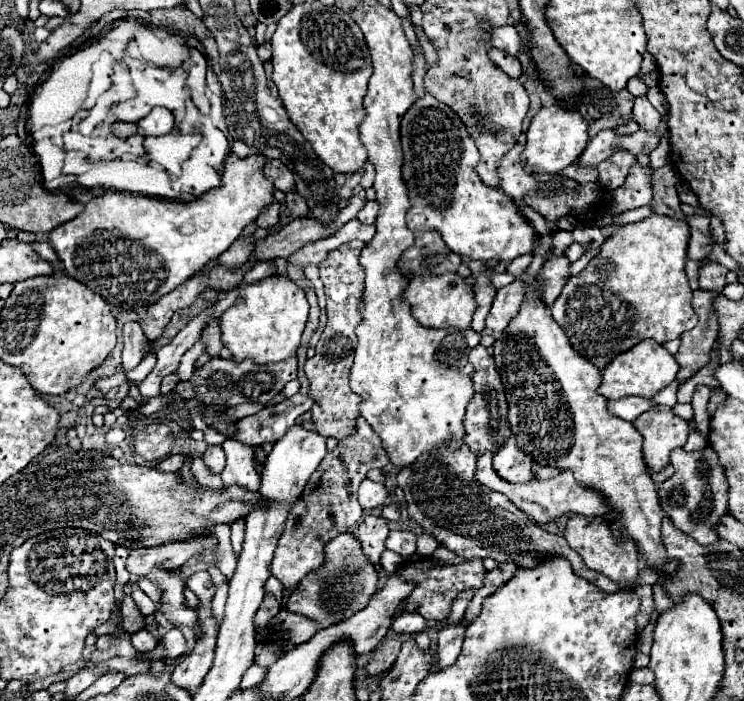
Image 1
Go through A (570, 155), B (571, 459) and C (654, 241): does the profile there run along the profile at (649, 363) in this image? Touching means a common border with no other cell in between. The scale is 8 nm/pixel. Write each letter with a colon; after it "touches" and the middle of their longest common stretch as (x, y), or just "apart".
A: apart
B: touches (599, 385)
C: touches (630, 348)

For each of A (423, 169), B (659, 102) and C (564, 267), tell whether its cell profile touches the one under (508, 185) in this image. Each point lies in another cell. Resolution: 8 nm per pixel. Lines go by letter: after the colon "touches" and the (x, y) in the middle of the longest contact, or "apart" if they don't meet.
A: touches (509, 197)
B: apart
C: apart

